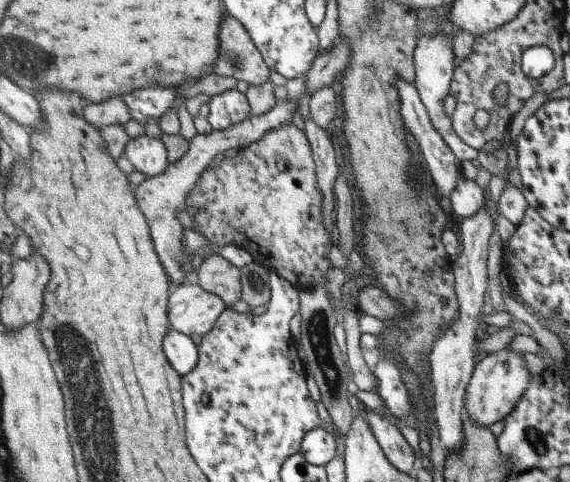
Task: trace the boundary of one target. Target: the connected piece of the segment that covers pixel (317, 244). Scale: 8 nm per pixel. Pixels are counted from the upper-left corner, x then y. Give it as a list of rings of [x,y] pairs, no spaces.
[[[293,123],[288,125],[282,125],[274,130],[270,130],[259,141],[253,142],[248,148],[242,152],[241,156],[234,158],[226,158],[221,161],[218,166],[207,168],[202,176],[200,176],[199,182],[196,182],[196,186],[188,200],[186,202],[186,212],[192,216],[196,230],[206,236],[208,240],[214,242],[219,247],[226,246],[228,244],[236,244],[241,249],[247,250],[268,264],[272,270],[284,278],[287,278],[298,286],[299,289],[314,289],[323,287],[328,282],[328,270],[332,268],[332,262],[330,262],[330,252],[334,248],[335,244],[339,244],[337,236],[332,236],[330,230],[325,228],[324,221],[324,191],[319,185],[318,166],[315,161],[315,155],[312,146],[310,146],[307,134],[305,131],[296,128]]]

